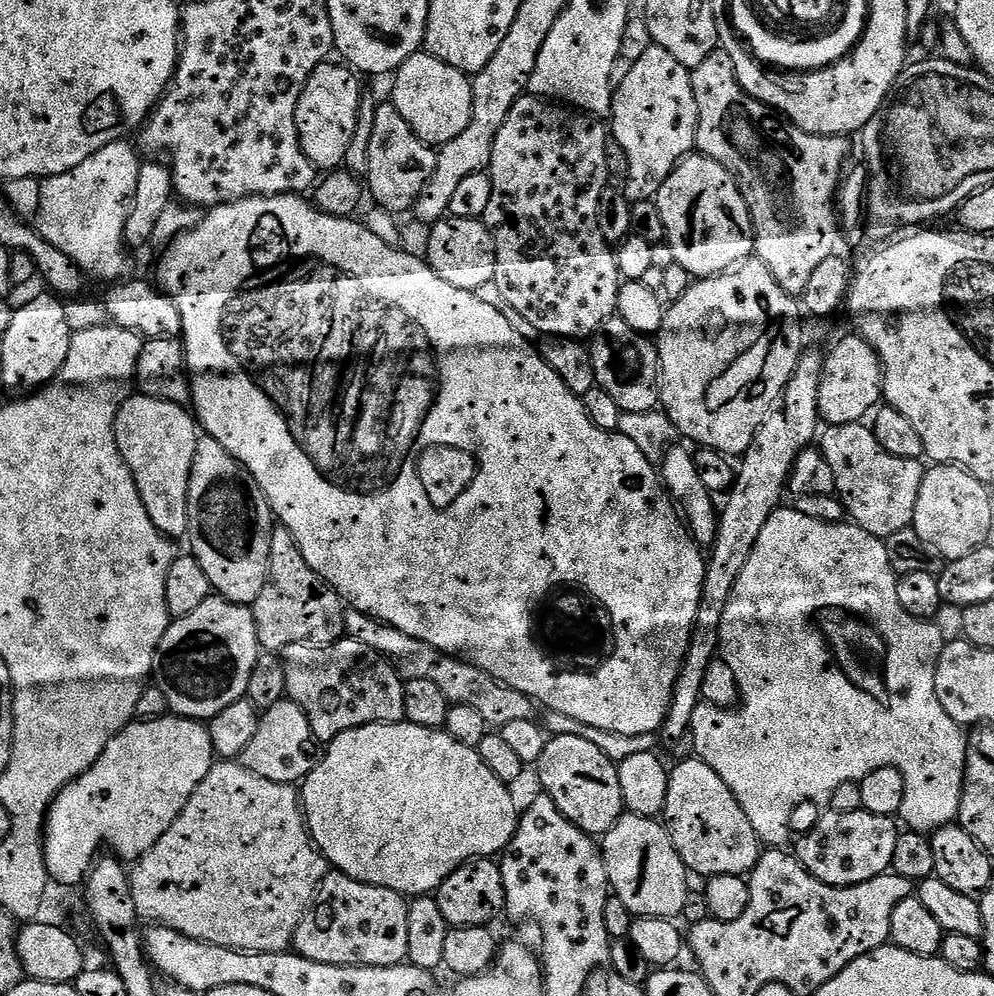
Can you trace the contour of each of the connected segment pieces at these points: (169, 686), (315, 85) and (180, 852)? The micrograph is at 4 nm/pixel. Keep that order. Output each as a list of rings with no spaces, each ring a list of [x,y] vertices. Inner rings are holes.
[[[213,594],[191,614],[177,616],[169,623],[156,651],[156,661],[152,663],[152,676],[155,687],[160,688],[162,694],[166,694],[166,702],[175,715],[185,716],[188,720],[207,722],[222,714],[226,706],[247,697],[250,673],[254,671],[254,662],[258,662],[261,654],[256,619],[251,607],[246,604],[235,604]]]
[[[343,62],[332,63],[322,63],[314,70],[314,74],[310,74],[302,90],[302,98],[298,98],[296,111],[300,145],[317,170],[336,170],[343,165],[350,138],[354,138],[362,99],[361,77]]]
[[[220,760],[213,763],[210,774],[202,778],[202,786],[198,786],[198,790],[190,794],[190,802],[186,802],[186,810],[182,810],[174,826],[170,826],[170,830],[166,830],[166,834],[162,834],[162,838],[154,842],[152,849],[141,860],[135,861],[130,879],[136,915],[141,921],[151,922],[153,925],[169,928],[183,936],[205,940],[207,944],[233,948],[239,952],[283,952],[291,945],[294,934],[298,930],[298,922],[302,922],[304,911],[308,909],[317,888],[329,871],[328,861],[312,843],[312,835],[308,833],[301,793],[293,785],[270,782],[267,778],[258,778],[258,774],[250,774],[250,770],[246,770],[243,764],[236,760]]]

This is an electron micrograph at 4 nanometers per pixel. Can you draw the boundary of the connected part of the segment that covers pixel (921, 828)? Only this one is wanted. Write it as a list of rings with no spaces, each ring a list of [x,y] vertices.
[[[781,506],[768,519],[766,526],[762,526],[762,534],[758,534],[758,542],[754,542],[750,562],[746,562],[730,594],[720,623],[719,655],[729,664],[736,679],[738,707],[729,710],[727,707],[700,703],[698,710],[694,710],[690,733],[692,748],[696,751],[693,752],[695,759],[706,762],[706,766],[710,766],[710,770],[714,770],[718,778],[730,786],[730,794],[738,798],[738,806],[742,806],[746,818],[750,818],[750,826],[754,826],[754,834],[758,834],[761,845],[784,846],[788,840],[787,824],[791,822],[792,811],[799,804],[827,805],[838,786],[862,781],[866,774],[879,768],[896,768],[904,775],[904,797],[898,816],[908,823],[905,825],[911,831],[931,834],[959,817],[968,739],[965,729],[956,724],[946,710],[942,710],[942,702],[938,702],[934,686],[936,663],[944,649],[946,637],[936,622],[919,620],[902,610],[902,602],[898,602],[897,579],[896,572],[890,566],[890,557],[886,555],[884,540],[851,522],[824,523],[818,518],[808,518],[796,512],[792,506]]]

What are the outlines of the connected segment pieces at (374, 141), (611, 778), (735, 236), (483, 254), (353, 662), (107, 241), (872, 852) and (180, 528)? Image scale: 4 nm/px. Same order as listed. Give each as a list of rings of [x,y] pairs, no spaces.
[[[380,102],[374,114],[374,134],[370,134],[370,170],[366,177],[366,188],[373,196],[375,203],[387,208],[393,214],[401,214],[415,209],[418,194],[422,194],[422,186],[434,174],[436,152],[424,144],[414,134],[414,130],[398,114],[391,102]]]
[[[569,734],[552,736],[534,772],[540,775],[543,795],[552,799],[570,823],[593,838],[603,838],[625,815],[617,761],[598,750],[593,742]]]
[[[689,154],[676,165],[654,198],[666,226],[666,243],[678,266],[694,278],[718,276],[749,259],[756,250],[752,215],[731,174],[709,156]]]
[[[449,215],[431,225],[429,232],[432,233],[428,236],[426,259],[442,282],[450,282],[450,286],[458,286],[458,290],[476,293],[478,286],[486,286],[486,282],[496,279],[496,247],[483,219],[467,220]]]
[[[347,638],[335,640],[332,644],[291,644],[282,649],[282,659],[286,670],[287,699],[302,706],[306,718],[310,718],[310,730],[317,741],[323,736],[333,740],[346,730],[354,730],[367,724],[399,724],[404,720],[405,681],[384,657],[370,650],[370,646],[362,646],[362,642]]]
[[[127,139],[110,142],[90,154],[86,162],[78,162],[74,170],[49,176],[42,183],[42,202],[38,202],[34,217],[36,231],[50,246],[58,246],[91,279],[93,276],[96,280],[116,282],[128,268],[124,230],[134,190],[138,190],[138,170],[142,163],[141,153],[128,143]]]
[[[831,810],[825,813],[794,849],[796,859],[811,876],[831,888],[849,888],[870,882],[870,878],[878,878],[891,869],[894,846],[900,837],[897,821],[893,817],[863,810],[854,814],[838,814]]]
[[[133,394],[128,397],[128,401],[122,407],[115,409],[114,423],[116,425],[116,445],[138,486],[138,494],[142,498],[142,506],[146,506],[146,514],[150,514],[150,522],[154,522],[154,526],[164,536],[187,537],[190,522],[188,487],[198,439],[198,424],[193,413],[182,404],[162,402],[158,398]]]

